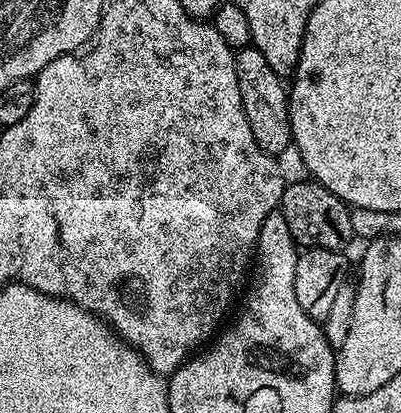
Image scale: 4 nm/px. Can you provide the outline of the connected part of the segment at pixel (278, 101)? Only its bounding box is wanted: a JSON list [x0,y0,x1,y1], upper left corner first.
[235,45,293,156]

